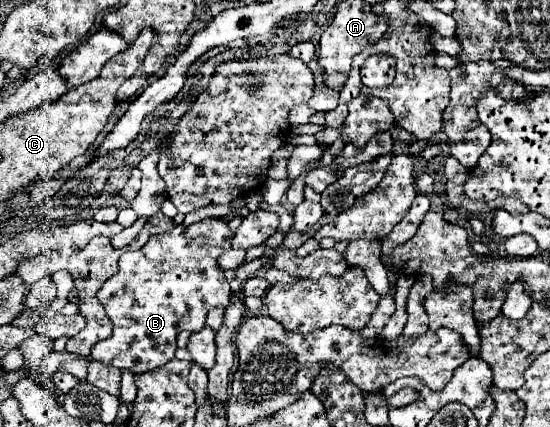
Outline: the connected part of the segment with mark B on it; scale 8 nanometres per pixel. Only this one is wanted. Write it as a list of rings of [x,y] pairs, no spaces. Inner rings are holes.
[[[206,217],[192,225],[174,225],[172,231],[150,237],[144,247],[126,251],[118,261],[118,271],[102,285],[100,293],[96,295],[114,325],[114,333],[92,347],[90,357],[104,365],[128,369],[132,373],[144,373],[174,359],[174,351],[178,349],[178,333],[184,329],[200,331],[206,325],[208,311],[214,307],[226,307],[230,301],[230,285],[222,267],[218,267],[218,257],[230,249],[232,235],[234,233],[224,219]]]

